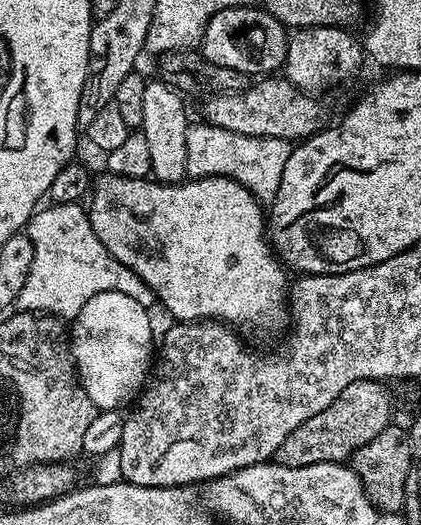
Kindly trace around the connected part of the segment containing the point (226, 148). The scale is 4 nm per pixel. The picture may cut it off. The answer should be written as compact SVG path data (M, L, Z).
M191 125L187 132L187 175L194 180L231 178L248 188L259 203L273 202L280 188L280 176L284 176L284 164L288 164L291 143L284 138L249 138L219 126L201 125Z

